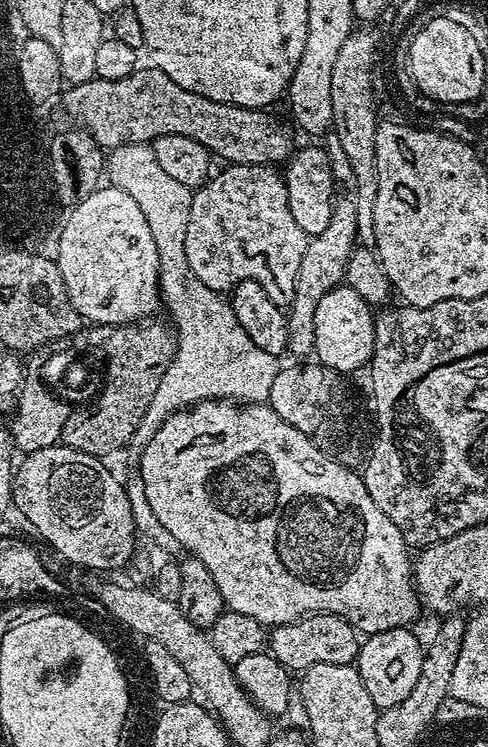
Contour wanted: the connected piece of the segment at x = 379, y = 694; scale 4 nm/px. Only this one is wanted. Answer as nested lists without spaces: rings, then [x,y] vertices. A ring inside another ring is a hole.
[[[405,626],[394,630],[373,632],[361,643],[360,655],[354,664],[359,669],[362,682],[370,692],[380,710],[390,706],[398,706],[398,702],[410,698],[410,690],[418,683],[418,676],[422,674],[425,645],[420,645],[418,637],[412,633],[411,627]]]

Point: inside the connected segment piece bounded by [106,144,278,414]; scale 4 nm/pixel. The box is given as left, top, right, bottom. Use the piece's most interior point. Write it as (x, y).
(215, 360)

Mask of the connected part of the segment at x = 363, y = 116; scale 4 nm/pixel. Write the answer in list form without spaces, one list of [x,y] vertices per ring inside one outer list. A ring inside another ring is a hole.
[[[368,26],[357,27],[346,38],[334,71],[330,74],[330,98],[334,106],[334,136],[346,150],[350,163],[354,166],[354,178],[361,186],[376,183],[376,125],[372,113],[372,94],[369,92],[369,79],[372,77],[372,59],[378,51],[376,36]]]

